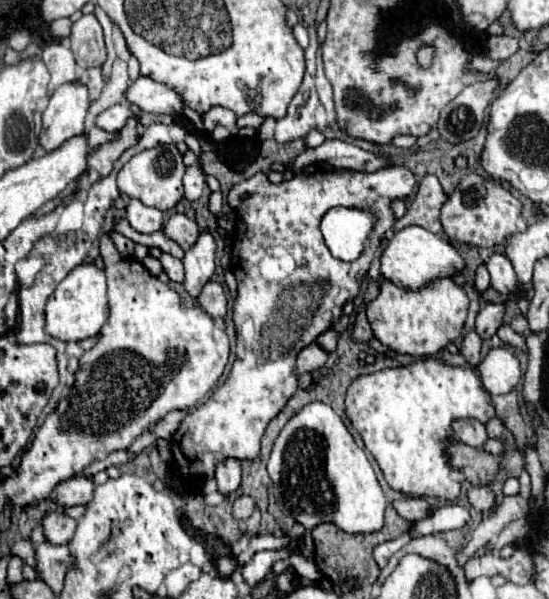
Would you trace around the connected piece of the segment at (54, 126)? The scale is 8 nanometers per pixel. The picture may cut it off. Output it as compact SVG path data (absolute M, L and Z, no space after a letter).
M66 83L58 87L42 113L38 145L44 151L54 151L66 139L70 139L70 135L84 133L84 117L88 105L88 91L80 83Z

